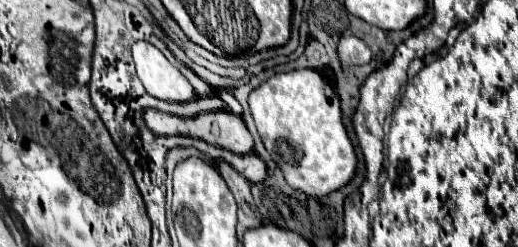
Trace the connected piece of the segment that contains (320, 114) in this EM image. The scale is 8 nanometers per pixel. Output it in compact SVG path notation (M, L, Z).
M301 68L271 76L249 94L249 108L267 152L291 188L321 198L353 178L357 156L341 120L339 98L319 72Z

